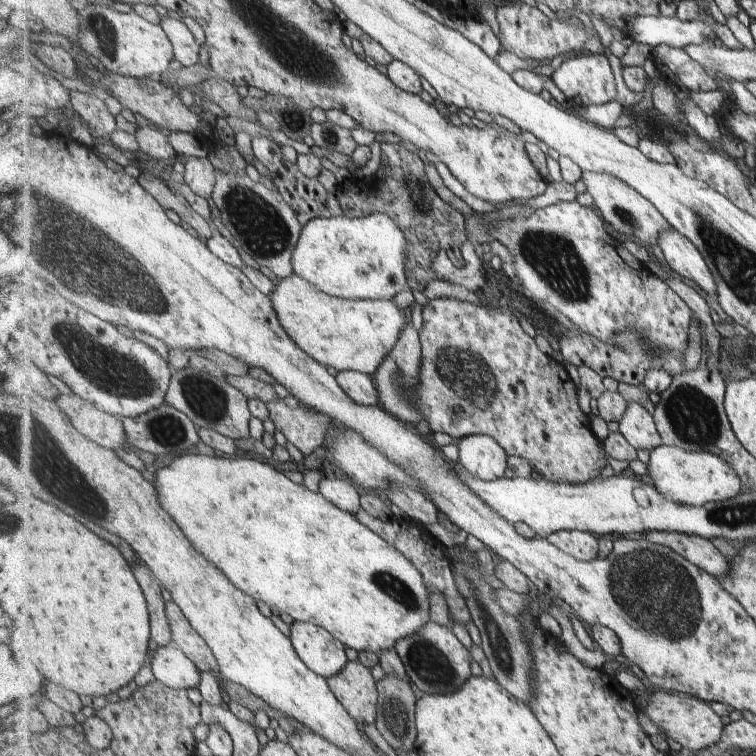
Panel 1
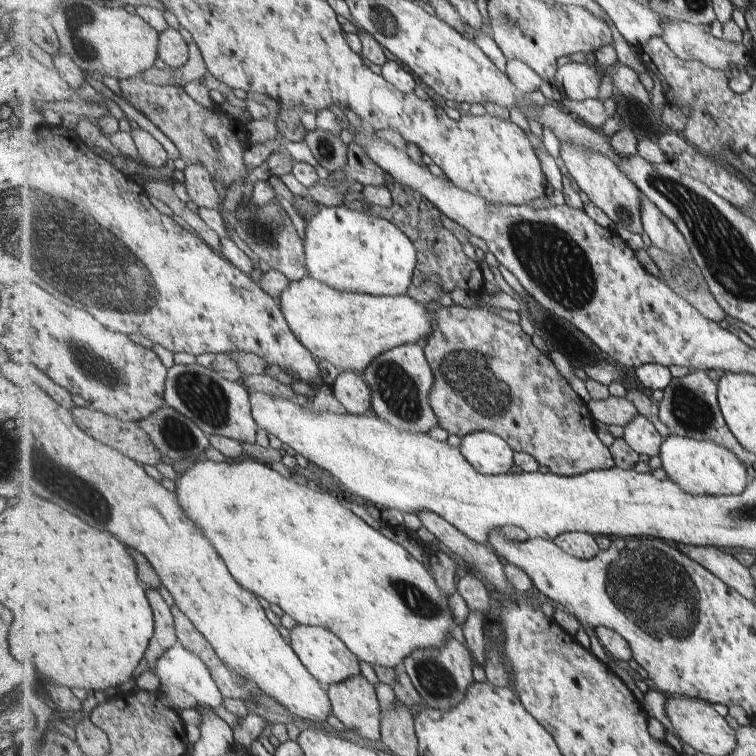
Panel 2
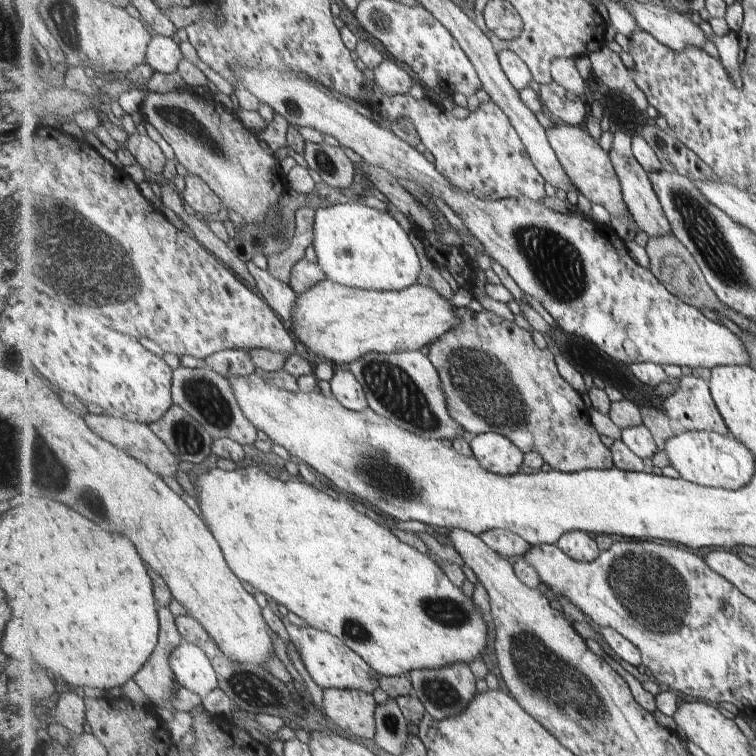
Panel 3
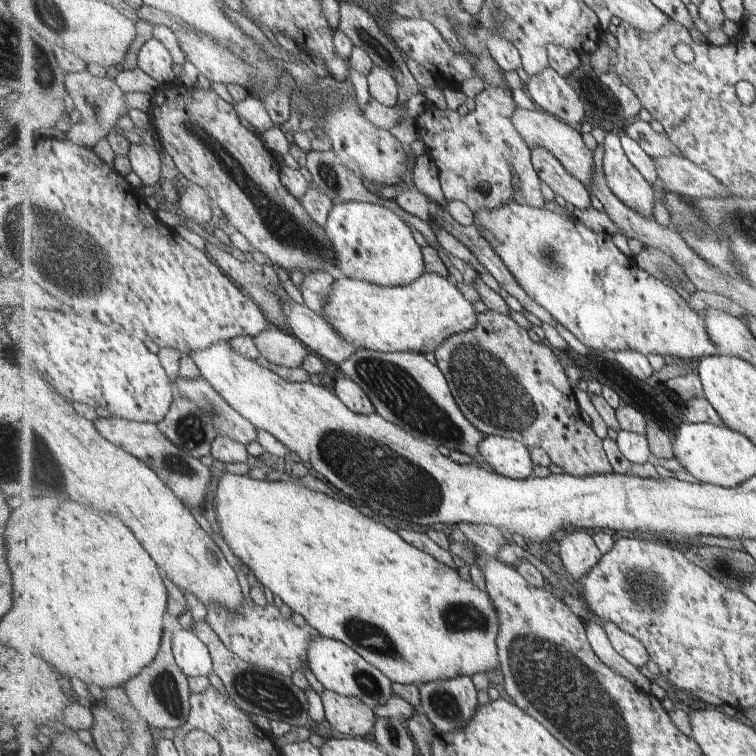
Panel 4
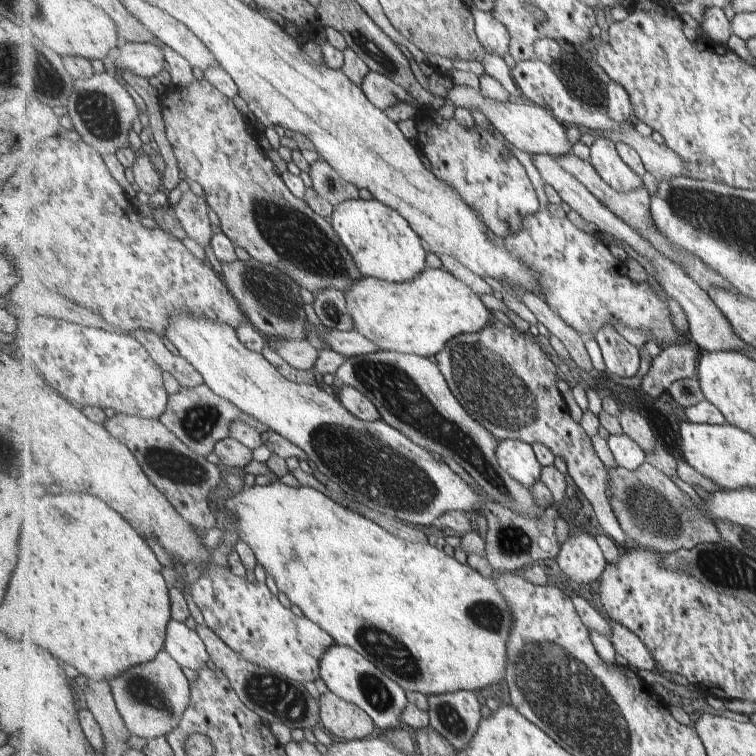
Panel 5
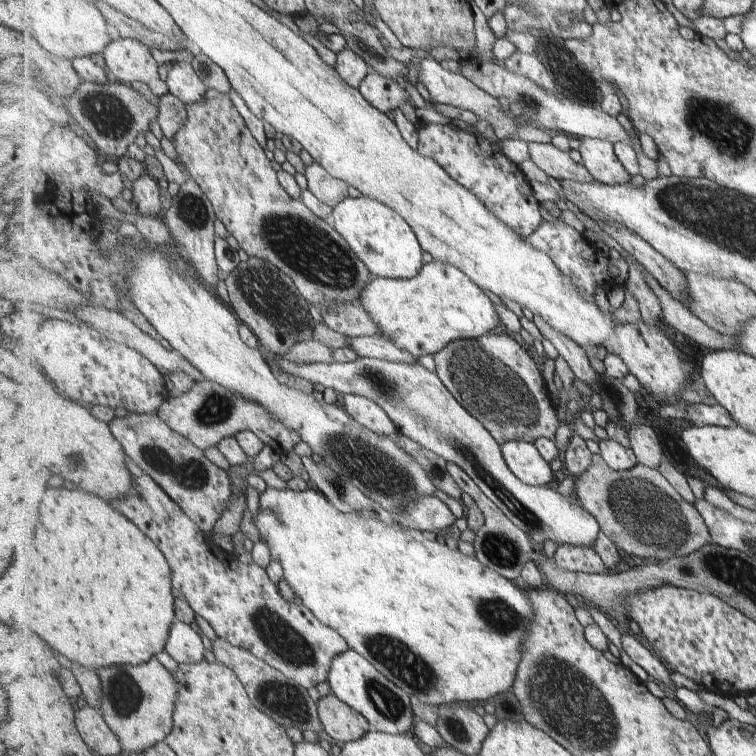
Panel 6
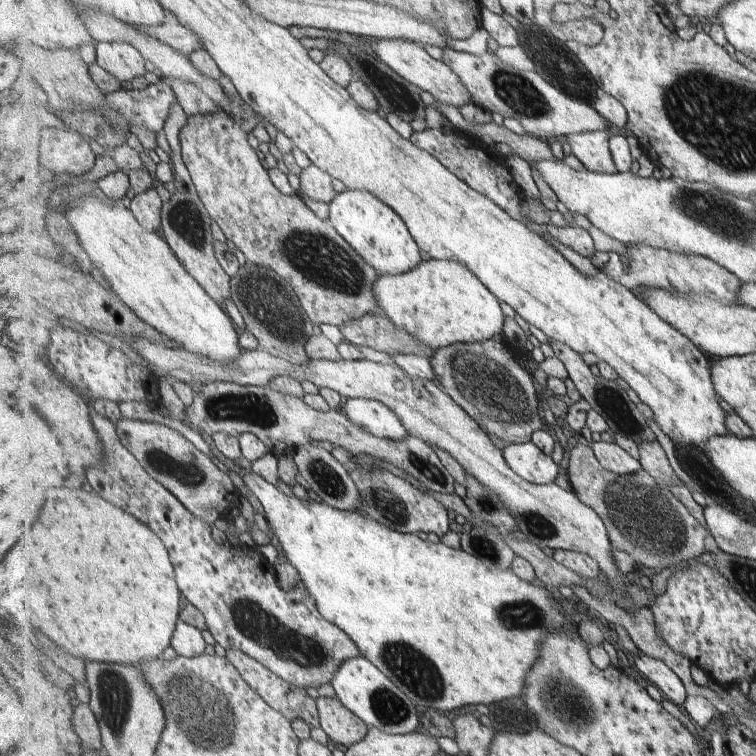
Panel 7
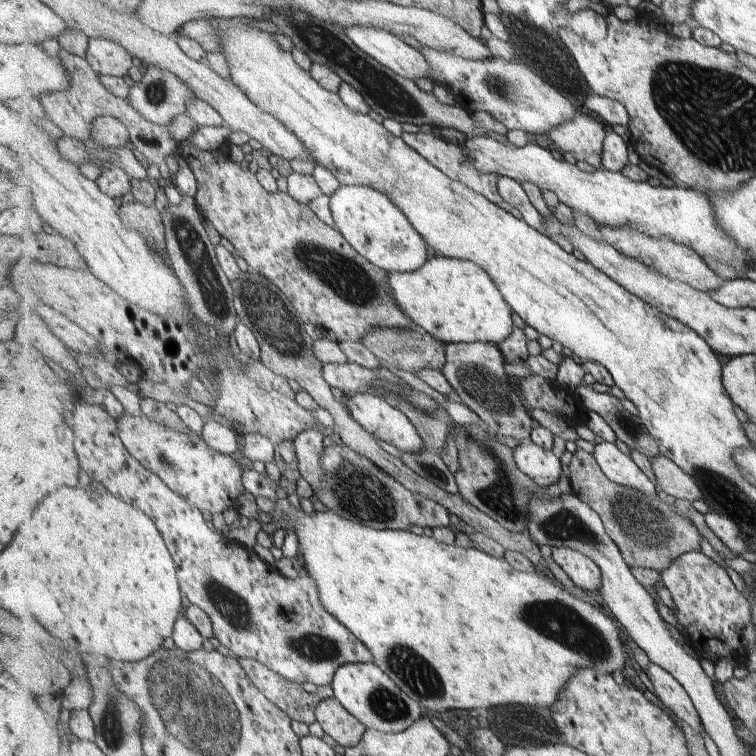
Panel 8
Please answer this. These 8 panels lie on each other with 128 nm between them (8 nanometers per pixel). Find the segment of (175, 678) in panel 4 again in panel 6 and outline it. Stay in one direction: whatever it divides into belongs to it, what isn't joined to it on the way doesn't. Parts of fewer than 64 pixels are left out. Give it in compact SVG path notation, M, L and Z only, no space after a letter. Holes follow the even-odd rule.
M155 657L149 663L102 667L97 672L102 687L99 711L117 736L122 751L129 755L145 754L159 742L166 741L173 731L175 706L179 699L179 686L172 673Z

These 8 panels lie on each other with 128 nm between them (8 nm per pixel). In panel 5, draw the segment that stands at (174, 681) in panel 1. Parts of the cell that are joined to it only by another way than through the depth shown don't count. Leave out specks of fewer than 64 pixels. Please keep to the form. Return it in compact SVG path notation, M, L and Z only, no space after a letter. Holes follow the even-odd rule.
M172 619L169 623L164 650L167 650L183 668L205 669L210 654L204 640L185 622Z

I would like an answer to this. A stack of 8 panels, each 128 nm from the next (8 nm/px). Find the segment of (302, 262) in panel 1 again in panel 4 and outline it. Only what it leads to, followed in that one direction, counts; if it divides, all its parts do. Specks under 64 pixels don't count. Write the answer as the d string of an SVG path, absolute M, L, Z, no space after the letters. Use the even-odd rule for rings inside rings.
M359 201L336 204L328 216L325 232L337 252L338 276L396 287L407 286L425 273L423 252L409 224L381 204Z

